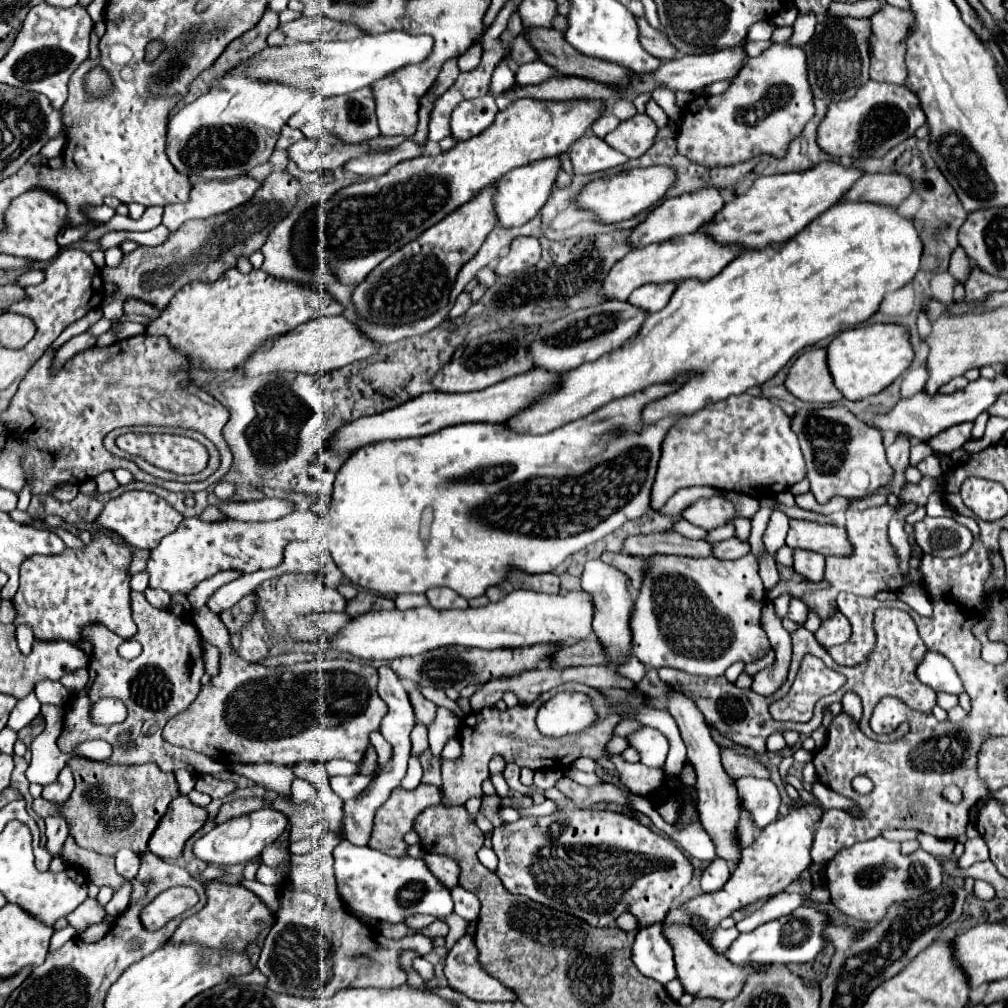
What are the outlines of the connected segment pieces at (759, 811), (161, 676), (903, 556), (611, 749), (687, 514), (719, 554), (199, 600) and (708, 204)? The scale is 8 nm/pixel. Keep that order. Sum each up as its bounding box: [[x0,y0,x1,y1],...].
[[736,777,780,829],[56,587,234,775],[888,503,916,573],[606,737,628,755],[684,497,736,529],[714,537,750,559],[188,571,240,607],[630,189,724,249]]

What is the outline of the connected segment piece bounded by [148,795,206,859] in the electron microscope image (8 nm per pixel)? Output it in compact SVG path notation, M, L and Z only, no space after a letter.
M186 795L176 797L148 841L148 851L158 857L178 857L188 837L206 821L206 809L190 803Z

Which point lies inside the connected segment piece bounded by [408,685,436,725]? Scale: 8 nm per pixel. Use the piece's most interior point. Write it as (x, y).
(425, 710)

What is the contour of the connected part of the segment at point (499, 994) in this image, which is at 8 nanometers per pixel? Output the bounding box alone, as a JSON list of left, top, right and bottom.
[444,935,514,1001]

